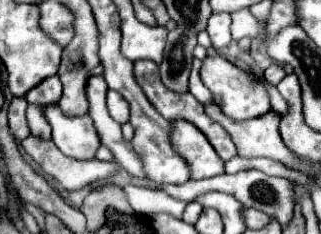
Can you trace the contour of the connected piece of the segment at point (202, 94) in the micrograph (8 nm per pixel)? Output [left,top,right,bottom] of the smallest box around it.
[189,60,213,106]

